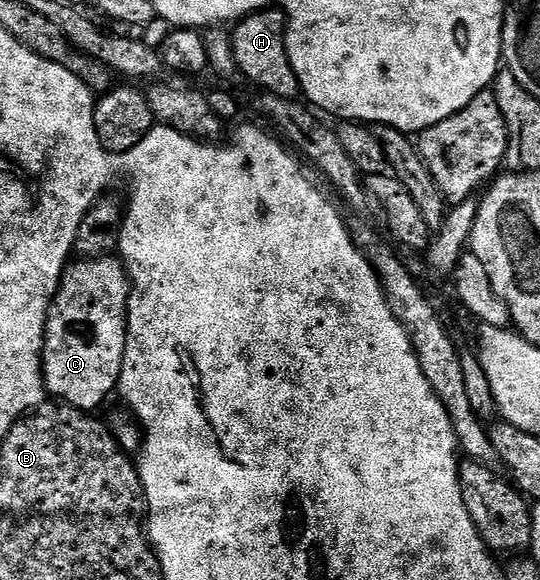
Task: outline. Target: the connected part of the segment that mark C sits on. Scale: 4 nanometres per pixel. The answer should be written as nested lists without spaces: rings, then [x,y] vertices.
[[[113,255],[102,256],[98,260],[78,258],[63,271],[62,283],[54,295],[54,303],[50,305],[42,345],[44,388],[49,395],[51,392],[55,396],[55,401],[71,404],[73,408],[98,410],[94,408],[100,407],[105,402],[106,395],[117,389],[126,353],[126,325],[131,303],[130,273],[122,260]]]

